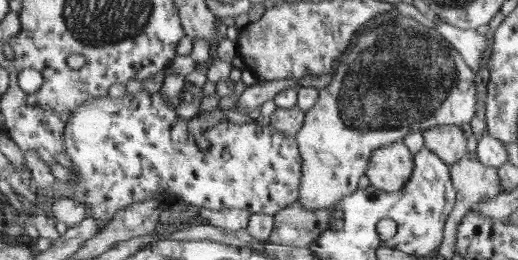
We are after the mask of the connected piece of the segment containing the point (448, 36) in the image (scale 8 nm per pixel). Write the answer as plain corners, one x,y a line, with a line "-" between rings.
446,19
436,21
435,30
447,44
451,43
461,55
464,61
475,71
479,71
479,64
486,47
486,37
476,33
474,29
461,30
459,27
450,25

